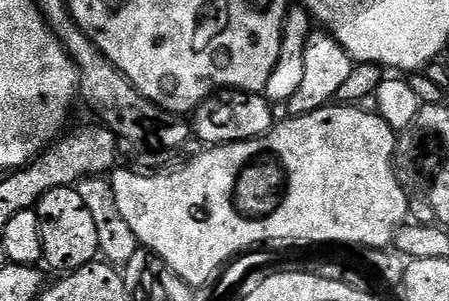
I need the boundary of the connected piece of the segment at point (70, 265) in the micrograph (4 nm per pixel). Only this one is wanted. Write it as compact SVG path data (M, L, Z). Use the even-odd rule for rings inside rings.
M77 187L48 190L48 194L40 198L36 211L42 223L45 263L50 263L58 274L69 274L99 259L100 234L96 228L96 218L84 204L84 198L80 198Z

